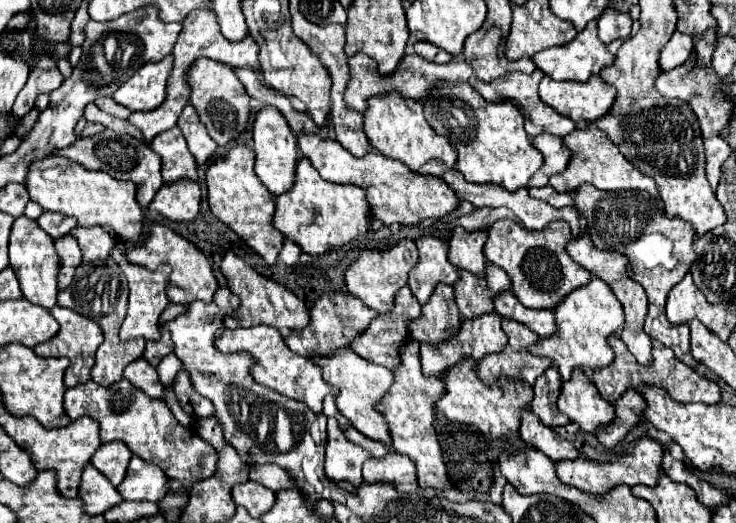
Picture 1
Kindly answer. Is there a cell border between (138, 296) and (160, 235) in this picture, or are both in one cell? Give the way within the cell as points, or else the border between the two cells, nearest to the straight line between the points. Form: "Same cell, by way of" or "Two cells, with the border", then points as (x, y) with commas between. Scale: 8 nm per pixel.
Two cells, with the border (126, 251), (127, 259), (131, 263), (145, 266), (150, 270), (157, 270), (164, 264), (170, 265), (170, 283), (167, 287), (167, 293), (172, 302)

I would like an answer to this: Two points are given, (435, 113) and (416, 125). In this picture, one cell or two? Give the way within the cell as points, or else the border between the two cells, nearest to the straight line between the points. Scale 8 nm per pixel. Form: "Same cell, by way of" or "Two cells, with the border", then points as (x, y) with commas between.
Two cells, with the border (423, 103), (427, 123), (431, 125), (435, 133), (448, 137), (451, 145), (455, 148), (457, 154), (456, 168)

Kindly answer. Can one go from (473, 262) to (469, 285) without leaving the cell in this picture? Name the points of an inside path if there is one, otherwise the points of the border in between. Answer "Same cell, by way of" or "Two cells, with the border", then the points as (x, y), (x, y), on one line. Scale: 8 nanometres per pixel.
Two cells, with the border (459, 270), (465, 270), (466, 272), (473, 273), (473, 275), (477, 275), (477, 277), (485, 278), (487, 276), (486, 266), (488, 262)

